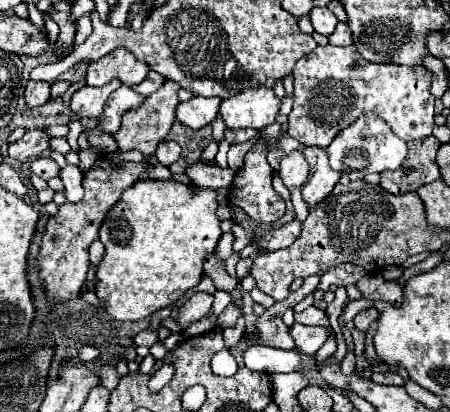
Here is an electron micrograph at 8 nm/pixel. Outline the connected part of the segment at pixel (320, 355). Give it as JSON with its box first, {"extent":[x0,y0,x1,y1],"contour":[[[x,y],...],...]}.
{"extent":[316,336,336,362],"contour":[[[336,336],[334,338],[330,338],[330,340],[326,340],[324,342],[324,346],[316,352],[316,362],[320,362],[320,360],[326,360],[328,356],[332,356],[336,352]]]}

